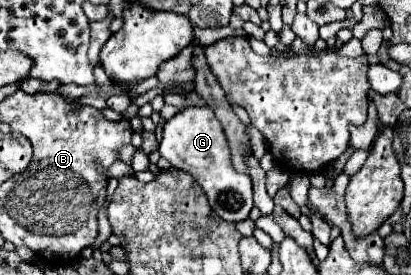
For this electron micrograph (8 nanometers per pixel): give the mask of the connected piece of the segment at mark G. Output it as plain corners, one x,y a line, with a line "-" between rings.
184,108
174,118
164,124
164,136
160,142
160,156
166,158
174,168
190,174
208,196
212,210
226,222
246,220
252,210
252,182
250,176
238,174
232,166
232,154
216,118
214,110
204,108

